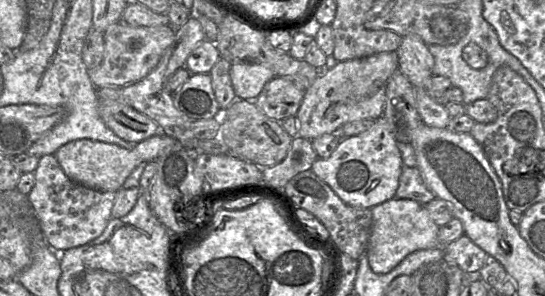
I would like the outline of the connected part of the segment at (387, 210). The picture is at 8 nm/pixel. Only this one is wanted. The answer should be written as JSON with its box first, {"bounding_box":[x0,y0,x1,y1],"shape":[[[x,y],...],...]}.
{"bounding_box":[365,198,445,275],"shape":[[[392,198],[371,208],[371,213],[372,223],[365,254],[371,270],[377,275],[391,272],[406,256],[415,251],[445,246],[439,244],[439,227],[432,221],[425,206],[417,201]]]}

